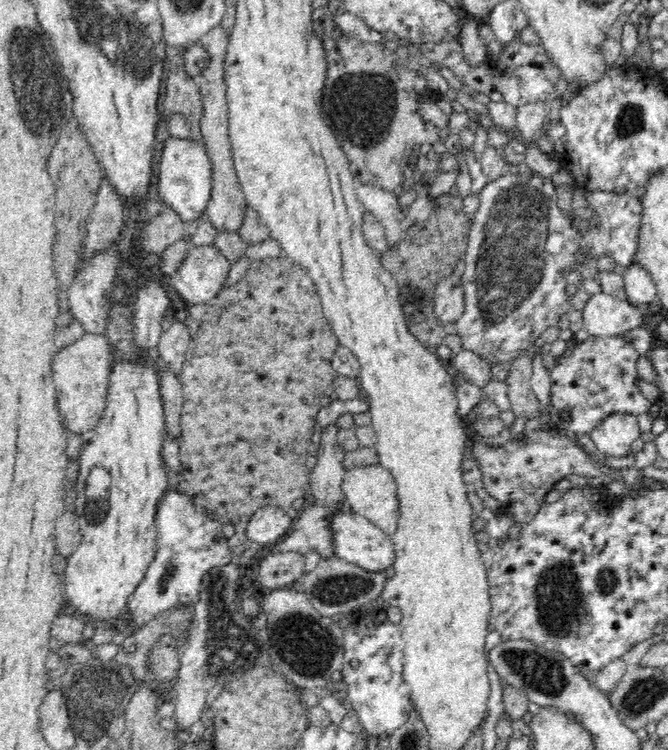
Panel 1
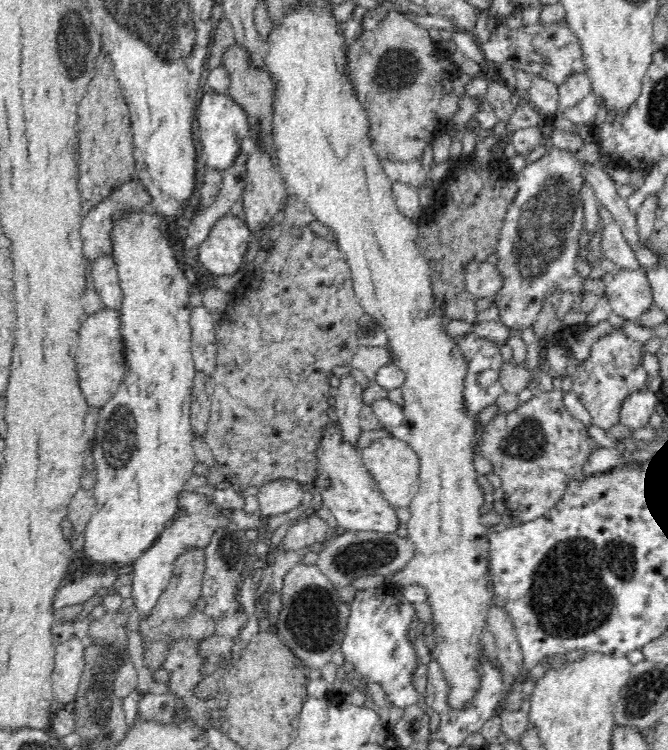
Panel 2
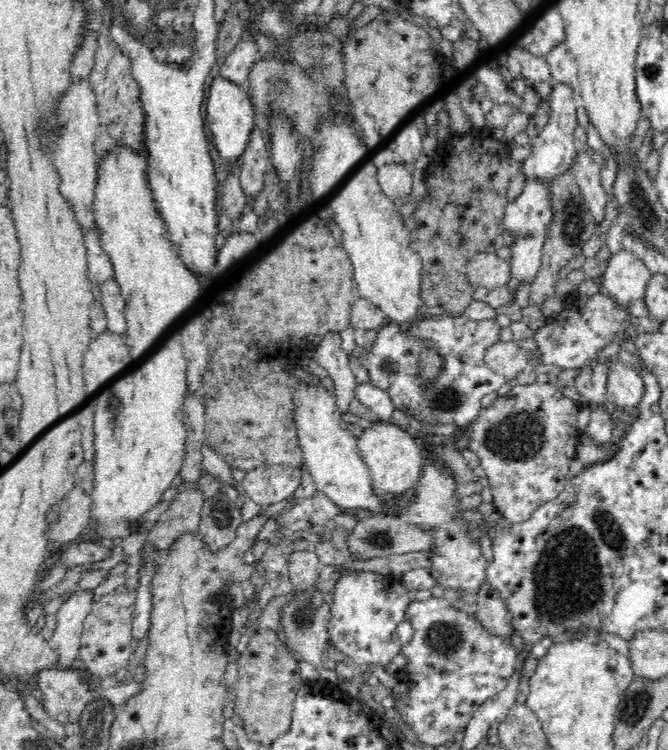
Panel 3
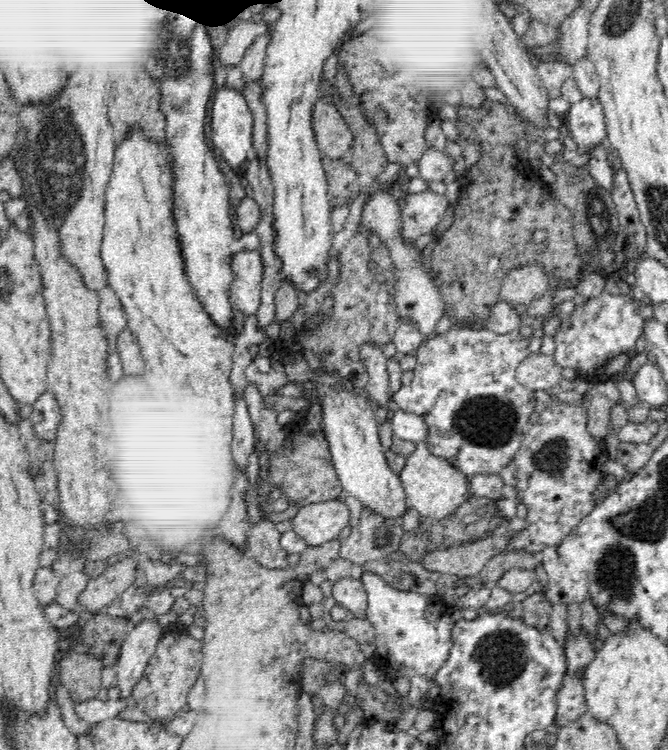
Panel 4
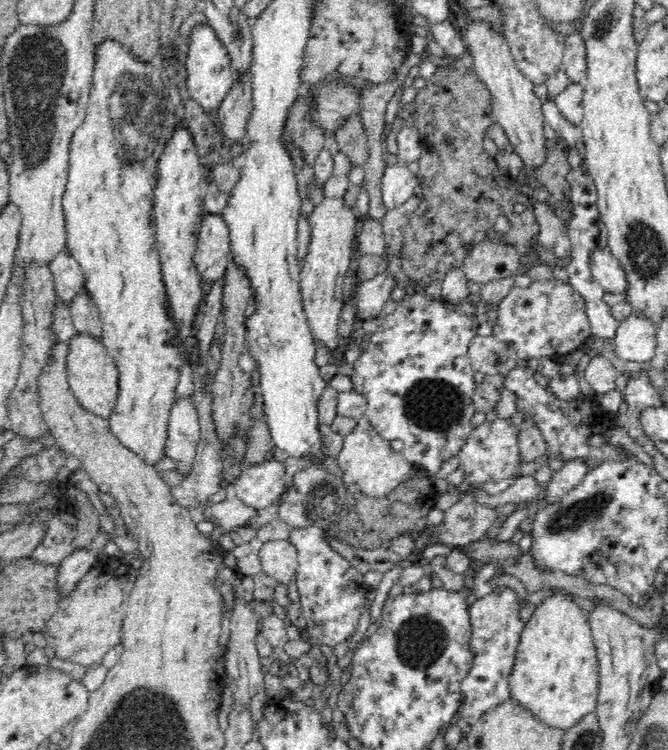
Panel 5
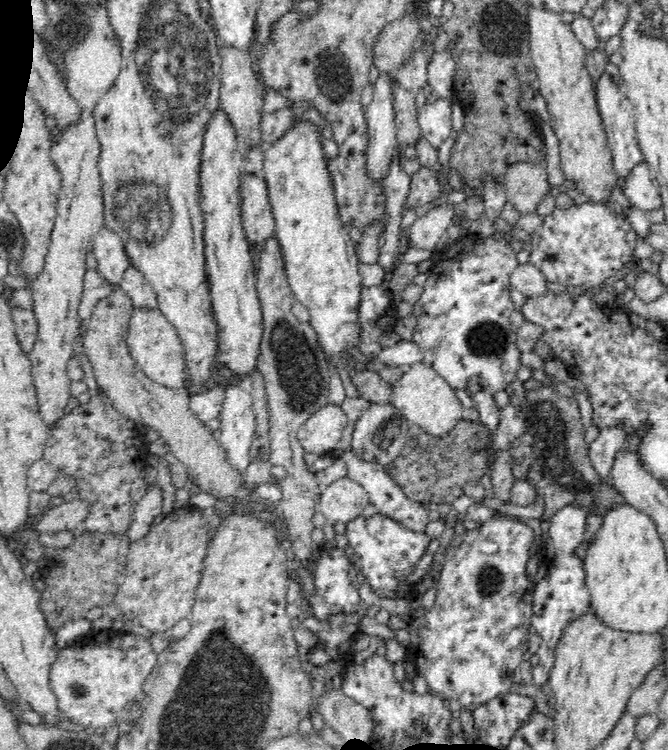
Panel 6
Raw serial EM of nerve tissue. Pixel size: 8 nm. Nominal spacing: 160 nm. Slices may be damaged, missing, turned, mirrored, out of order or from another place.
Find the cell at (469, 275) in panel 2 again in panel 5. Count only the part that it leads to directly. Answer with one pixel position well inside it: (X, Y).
(491, 261)

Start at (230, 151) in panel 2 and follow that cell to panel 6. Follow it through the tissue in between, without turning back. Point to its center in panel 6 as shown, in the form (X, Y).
(234, 7)

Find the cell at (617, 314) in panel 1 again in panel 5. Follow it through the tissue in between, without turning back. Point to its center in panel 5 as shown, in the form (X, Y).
(608, 274)

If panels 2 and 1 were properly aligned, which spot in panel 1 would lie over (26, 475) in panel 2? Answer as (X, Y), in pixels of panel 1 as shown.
(10, 513)

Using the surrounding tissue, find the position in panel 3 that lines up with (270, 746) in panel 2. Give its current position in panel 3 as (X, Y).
(266, 741)

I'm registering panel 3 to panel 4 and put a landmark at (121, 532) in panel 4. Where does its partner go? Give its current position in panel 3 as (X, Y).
(72, 478)

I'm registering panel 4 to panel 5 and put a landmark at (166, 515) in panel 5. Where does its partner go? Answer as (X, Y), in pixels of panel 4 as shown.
(233, 557)

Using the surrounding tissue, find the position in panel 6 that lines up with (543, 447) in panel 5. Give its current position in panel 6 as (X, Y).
(598, 379)

